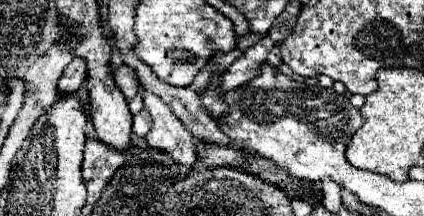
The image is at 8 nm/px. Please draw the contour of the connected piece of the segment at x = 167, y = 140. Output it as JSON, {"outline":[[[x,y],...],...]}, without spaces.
{"outline":[[[139,87],[139,93],[143,95],[145,109],[149,109],[153,119],[151,133],[145,135],[147,143],[157,151],[169,153],[169,157],[177,161],[177,177],[185,177],[185,173],[189,173],[189,169],[195,169],[197,163],[193,135],[183,127],[183,123],[173,115],[169,105],[161,97],[145,91],[143,87]]]}

